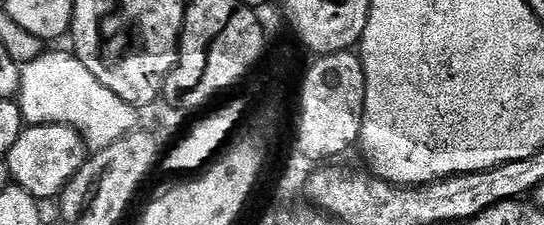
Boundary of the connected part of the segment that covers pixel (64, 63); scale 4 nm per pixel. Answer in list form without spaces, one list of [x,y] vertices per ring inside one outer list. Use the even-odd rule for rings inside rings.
[[[44,51],[33,62],[22,65],[19,74],[17,103],[28,125],[63,124],[75,128],[92,149],[112,146],[119,139],[136,131],[135,105],[117,98],[109,86],[101,86],[78,56],[67,52]]]

